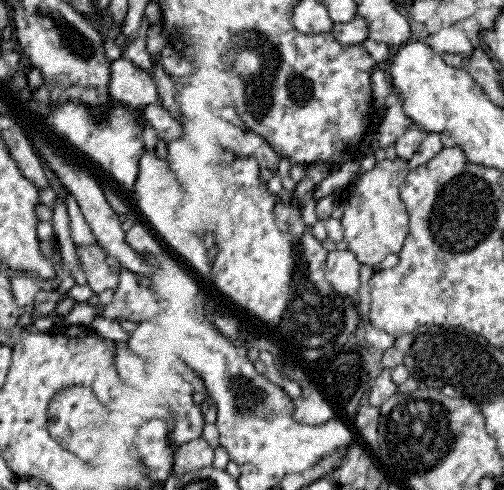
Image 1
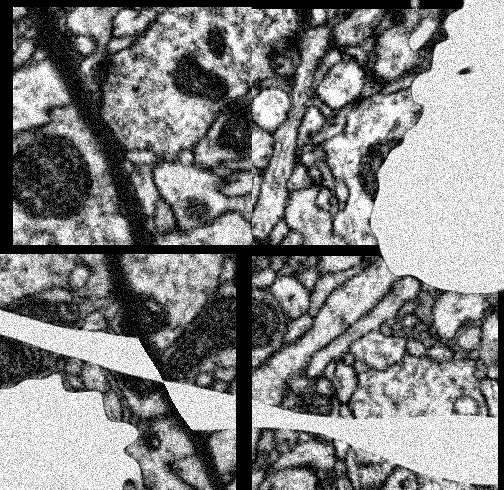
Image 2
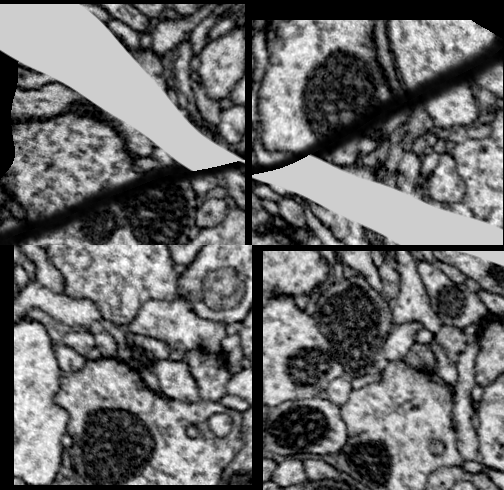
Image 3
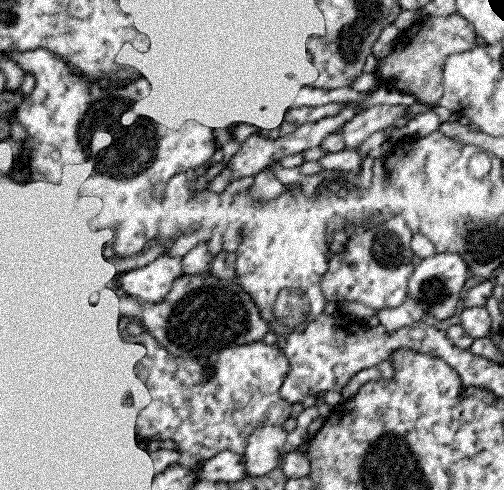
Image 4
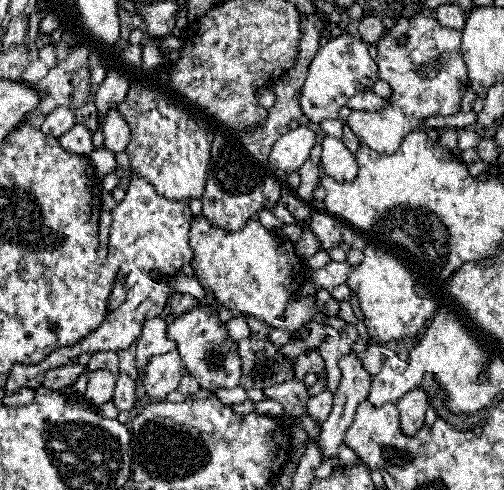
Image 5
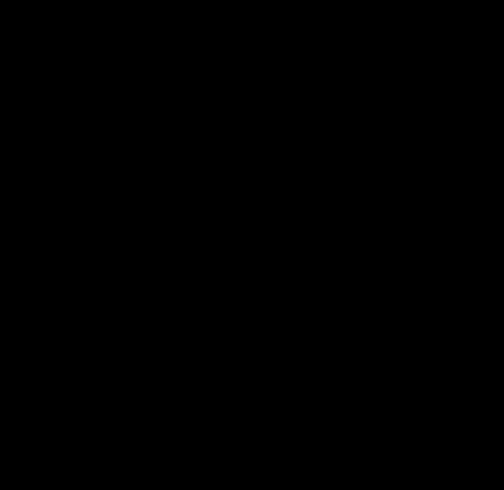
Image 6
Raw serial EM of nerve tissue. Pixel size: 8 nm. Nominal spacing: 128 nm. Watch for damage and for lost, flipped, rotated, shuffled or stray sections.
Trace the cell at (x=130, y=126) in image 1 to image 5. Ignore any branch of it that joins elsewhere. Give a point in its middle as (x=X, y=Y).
(x=402, y=227)

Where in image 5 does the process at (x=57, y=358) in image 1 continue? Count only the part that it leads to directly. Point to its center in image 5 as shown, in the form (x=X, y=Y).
(x=452, y=487)

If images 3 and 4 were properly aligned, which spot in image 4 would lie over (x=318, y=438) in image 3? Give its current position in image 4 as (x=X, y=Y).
(x=457, y=280)

